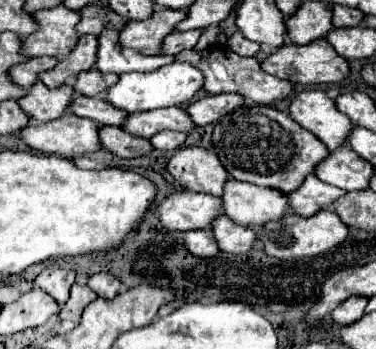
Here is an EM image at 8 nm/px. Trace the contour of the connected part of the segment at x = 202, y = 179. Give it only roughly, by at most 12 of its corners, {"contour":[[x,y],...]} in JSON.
{"contour":[[182,148],[168,164],[188,190],[224,194],[230,178],[218,156]]}

